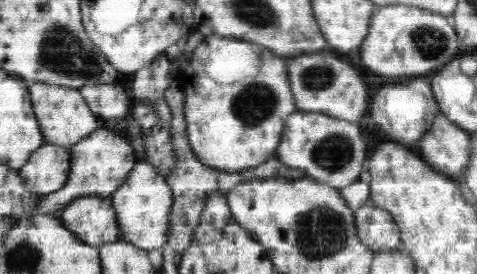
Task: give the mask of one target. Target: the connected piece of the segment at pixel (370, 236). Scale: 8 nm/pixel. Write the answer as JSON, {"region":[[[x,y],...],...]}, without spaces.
{"region":[[[368,202],[354,213],[358,238],[373,254],[401,248],[399,226],[386,209]]]}

